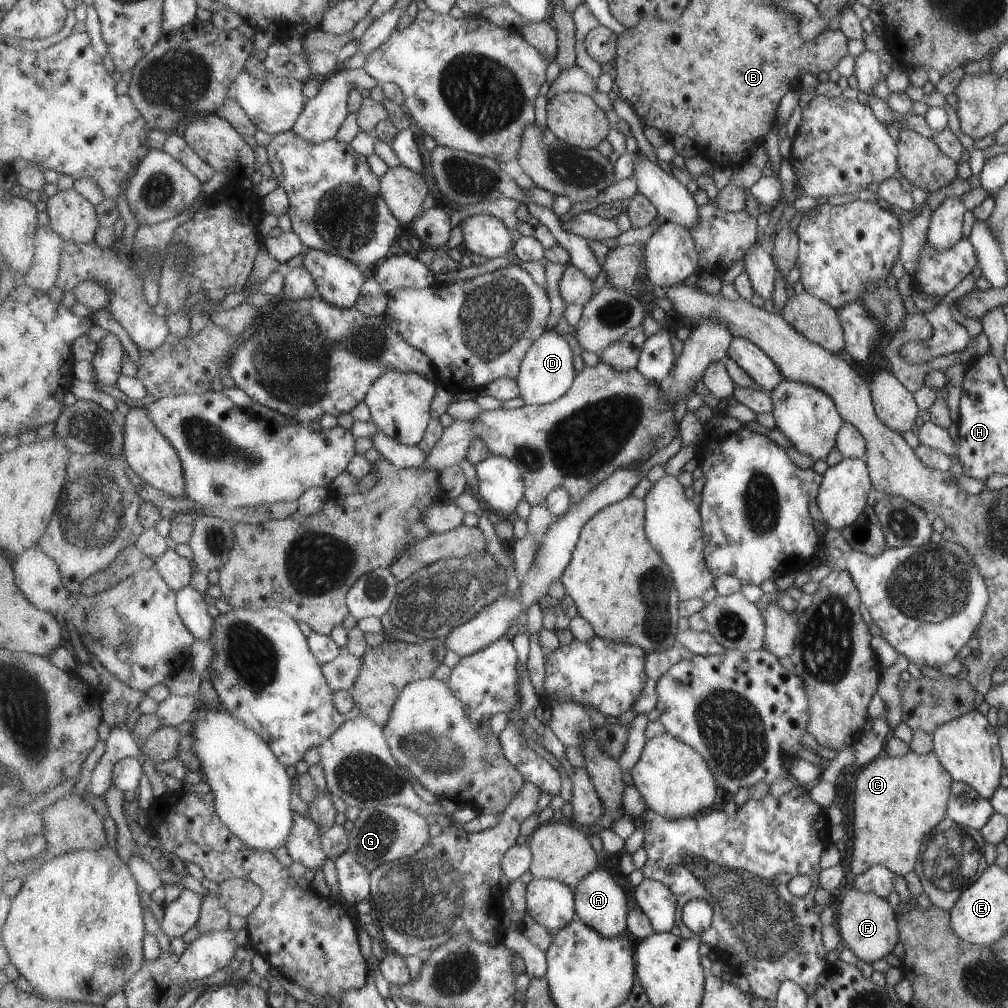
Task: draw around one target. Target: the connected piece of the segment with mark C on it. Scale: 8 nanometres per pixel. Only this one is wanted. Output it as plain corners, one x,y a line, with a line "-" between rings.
909,750
900,757
879,754
866,764
855,780
849,870
858,875
873,865
881,865
902,877
911,871
923,836
943,820
952,781
932,752
919,756

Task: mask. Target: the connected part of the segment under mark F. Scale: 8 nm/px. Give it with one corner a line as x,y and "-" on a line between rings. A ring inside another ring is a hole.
852,888
842,894
834,926
842,943
841,947
849,948
859,960
868,964
889,954
898,941
895,914
885,899
874,892
862,893

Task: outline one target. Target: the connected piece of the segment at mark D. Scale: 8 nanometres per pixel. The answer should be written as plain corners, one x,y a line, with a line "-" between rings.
551,332
541,336
524,358
518,374
517,380
523,402
527,405
546,405
567,394
578,373
573,360
575,360
575,354
571,350
571,344
563,338
563,335

